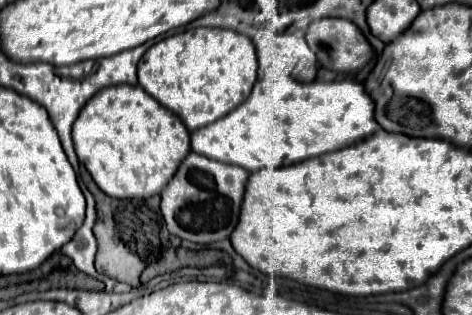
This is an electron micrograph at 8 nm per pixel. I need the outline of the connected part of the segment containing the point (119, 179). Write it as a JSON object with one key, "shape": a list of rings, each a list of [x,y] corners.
{"shape":[[[117,85],[105,87],[85,107],[73,123],[73,143],[79,161],[87,167],[97,187],[115,199],[149,199],[159,195],[161,189],[169,183],[173,173],[177,171],[179,163],[189,155],[189,131],[181,123],[177,115],[169,109],[161,107],[149,93],[143,91],[141,85]]]}

